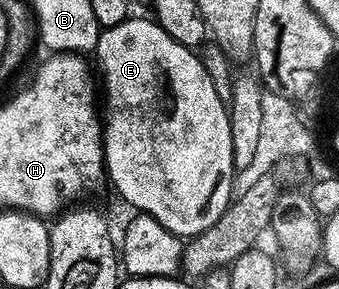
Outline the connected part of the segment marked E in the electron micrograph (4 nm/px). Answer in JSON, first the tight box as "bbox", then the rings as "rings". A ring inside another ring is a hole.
{"bbox":[94,17,234,237],"rings":[[[129,17],[124,22],[105,27],[100,32],[100,40],[94,52],[94,58],[100,62],[100,71],[104,74],[104,87],[102,83],[102,99],[108,102],[108,116],[102,119],[102,130],[104,133],[104,166],[106,168],[107,182],[116,186],[116,191],[134,207],[137,212],[144,212],[154,217],[173,234],[179,237],[193,237],[210,229],[212,225],[229,207],[233,201],[232,181],[234,168],[232,166],[232,120],[229,108],[218,101],[218,93],[214,93],[214,85],[210,77],[206,77],[206,69],[202,69],[202,61],[199,54],[191,47],[183,47],[174,37],[165,33],[151,18],[135,19]]]}

